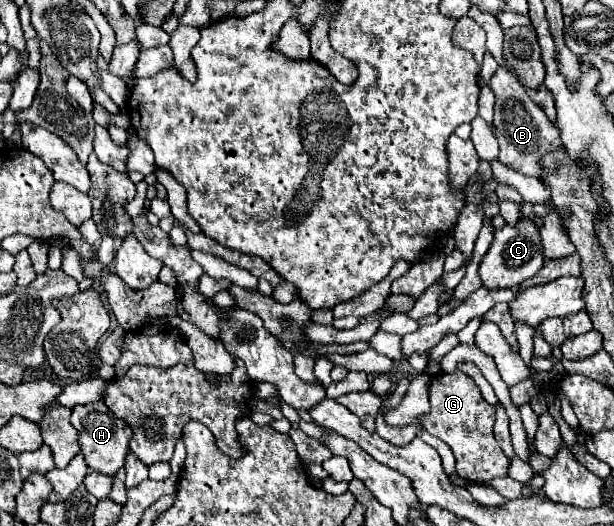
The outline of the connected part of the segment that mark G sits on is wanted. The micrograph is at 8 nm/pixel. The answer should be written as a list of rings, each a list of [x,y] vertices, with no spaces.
[[[463,371],[435,375],[429,385],[429,403],[431,411],[423,417],[423,429],[451,447],[457,459],[457,475],[461,479],[467,479],[471,483],[485,483],[493,477],[507,475],[511,459],[501,451],[499,443],[493,437],[495,409],[485,403],[471,377],[467,377]]]

